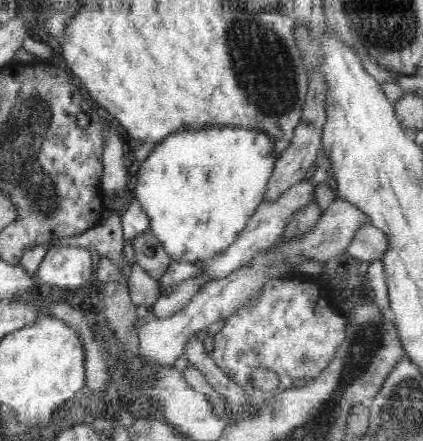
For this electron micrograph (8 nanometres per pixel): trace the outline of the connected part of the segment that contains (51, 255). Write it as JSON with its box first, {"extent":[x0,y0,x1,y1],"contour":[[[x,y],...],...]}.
{"extent":[35,246,96,291],"contour":[[[57,246],[51,247],[45,254],[39,268],[36,270],[35,280],[38,285],[51,284],[64,288],[66,291],[84,286],[89,282],[96,263],[96,255],[91,247]]]}

